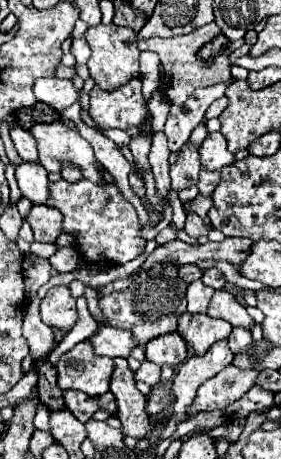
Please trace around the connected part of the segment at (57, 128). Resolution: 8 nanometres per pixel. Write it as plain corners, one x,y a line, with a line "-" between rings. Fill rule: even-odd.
53,121
33,125
29,133
39,145
39,163
43,163
47,171
59,173
61,163
71,161
79,165
85,179
103,185
99,161
95,159
91,145
79,135
77,129
69,129
63,121

